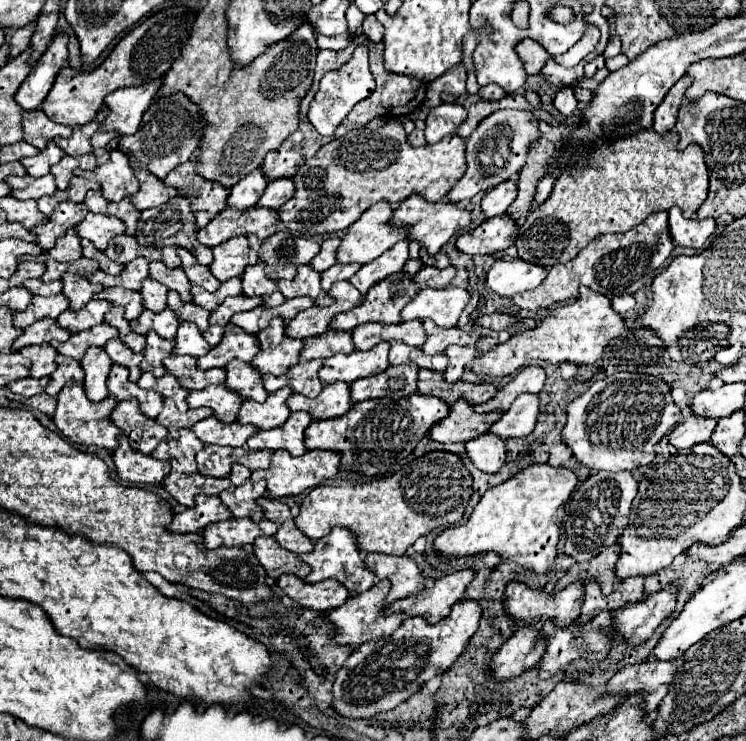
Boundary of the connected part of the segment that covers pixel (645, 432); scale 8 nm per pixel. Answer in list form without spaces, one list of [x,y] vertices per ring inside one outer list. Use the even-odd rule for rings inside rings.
[[[630,371],[612,373],[568,403],[568,421],[562,429],[562,439],[574,457],[590,469],[632,471],[648,465],[656,455],[654,447],[660,439],[682,421],[682,413],[672,401],[670,391],[670,385],[654,375]]]

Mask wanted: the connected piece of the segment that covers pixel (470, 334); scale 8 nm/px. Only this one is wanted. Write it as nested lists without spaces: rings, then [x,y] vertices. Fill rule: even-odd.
[[[424,321],[424,329],[426,329],[426,343],[422,345],[422,351],[426,355],[434,355],[434,353],[442,353],[446,351],[448,345],[456,343],[456,345],[474,345],[478,341],[478,333],[476,331],[464,331],[460,327],[450,327],[450,329],[442,329],[438,325],[434,325],[432,321]]]

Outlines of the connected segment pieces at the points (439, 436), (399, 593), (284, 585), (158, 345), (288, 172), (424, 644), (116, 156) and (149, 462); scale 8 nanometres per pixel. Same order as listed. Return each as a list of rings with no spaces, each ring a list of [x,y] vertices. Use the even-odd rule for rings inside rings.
[[[456,401],[450,407],[450,415],[438,421],[430,429],[430,437],[440,443],[456,443],[470,441],[488,431],[488,427],[502,417],[502,411],[494,413],[476,413],[474,405],[468,401]]]
[[[368,553],[364,559],[366,567],[376,571],[380,579],[390,579],[392,589],[386,597],[386,605],[396,599],[408,597],[412,593],[420,593],[426,587],[426,575],[418,567],[418,563],[408,555],[384,555],[384,553]]]
[[[282,575],[278,579],[278,587],[288,595],[298,607],[310,607],[316,611],[328,613],[330,609],[344,605],[350,597],[350,591],[344,585],[338,585],[334,579],[326,579],[320,583],[306,583],[294,575]]]
[[[154,331],[146,335],[146,349],[144,349],[144,361],[140,363],[142,371],[152,371],[156,377],[162,377],[166,373],[166,367],[162,361],[170,357],[174,349],[174,341],[158,337]]]
[[[304,109],[300,113],[300,127],[282,143],[282,147],[276,151],[270,151],[266,155],[262,171],[266,173],[266,177],[270,181],[280,179],[280,177],[294,177],[308,157],[314,157],[314,153],[328,139],[334,139],[334,137],[322,137],[310,125],[306,113],[308,113],[308,109]]]
[[[458,601],[452,607],[452,613],[444,617],[438,623],[428,623],[426,617],[408,617],[390,637],[382,637],[382,641],[368,641],[366,645],[360,645],[354,649],[354,653],[344,661],[340,671],[336,673],[334,681],[334,709],[344,717],[374,717],[376,713],[390,711],[408,697],[412,697],[416,691],[420,691],[434,675],[446,671],[452,667],[452,663],[458,659],[458,655],[464,651],[468,639],[478,631],[482,619],[482,603],[480,601]]]
[[[118,149],[112,151],[108,163],[96,167],[94,171],[78,171],[78,175],[100,183],[102,195],[108,201],[120,201],[138,191],[138,179],[134,177],[130,161]]]
[[[118,437],[120,445],[114,451],[114,465],[118,471],[118,477],[128,483],[160,483],[170,473],[168,461],[158,461],[150,455],[136,453],[136,449],[130,447],[128,437]]]

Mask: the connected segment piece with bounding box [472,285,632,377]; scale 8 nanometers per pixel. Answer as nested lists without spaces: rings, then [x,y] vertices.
[[[582,285],[580,297],[576,301],[552,309],[550,315],[534,329],[516,333],[506,343],[500,343],[492,351],[474,359],[472,371],[486,373],[492,377],[510,375],[510,373],[526,367],[528,361],[532,361],[532,359],[542,359],[542,361],[548,361],[554,365],[562,363],[562,361],[572,361],[576,365],[590,365],[602,357],[602,351],[606,349],[610,339],[624,337],[628,333],[632,333],[632,331],[626,327],[620,313],[616,313],[612,309],[610,299],[606,295],[594,293],[592,289],[586,289]]]

